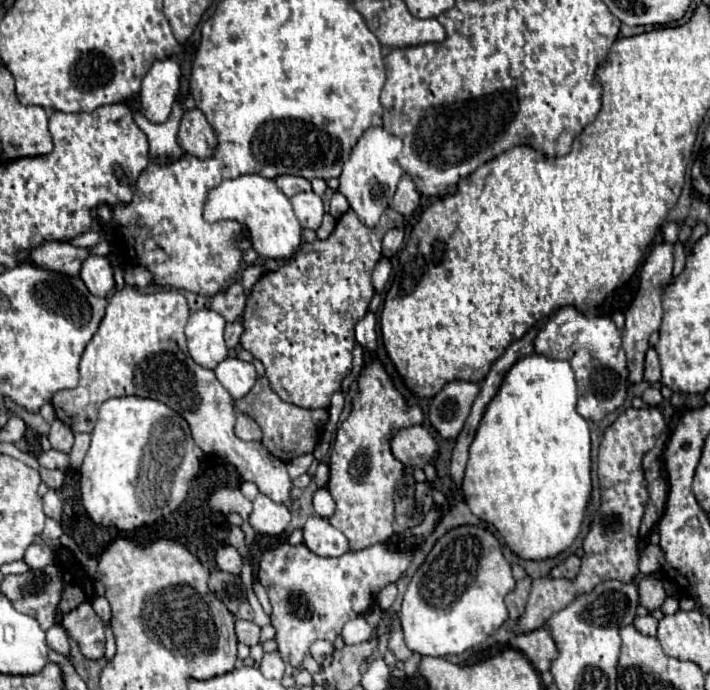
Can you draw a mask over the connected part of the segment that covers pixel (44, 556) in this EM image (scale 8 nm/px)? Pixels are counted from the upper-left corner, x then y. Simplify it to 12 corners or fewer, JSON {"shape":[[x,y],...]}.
{"shape":[[32,543],[24,561],[32,569],[42,569],[52,561],[48,545]]}

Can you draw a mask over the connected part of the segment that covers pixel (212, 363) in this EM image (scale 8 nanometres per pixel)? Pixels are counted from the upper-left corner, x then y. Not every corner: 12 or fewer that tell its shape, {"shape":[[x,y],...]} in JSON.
{"shape":[[212,309],[190,313],[188,353],[214,369],[228,357],[224,317]]}

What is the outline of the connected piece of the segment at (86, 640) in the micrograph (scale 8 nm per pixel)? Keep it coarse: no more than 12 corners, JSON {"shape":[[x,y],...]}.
{"shape":[[90,603],[64,615],[68,635],[88,659],[104,655],[104,623]]}

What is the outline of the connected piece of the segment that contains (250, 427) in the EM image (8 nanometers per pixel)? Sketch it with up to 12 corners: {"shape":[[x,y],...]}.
{"shape":[[244,413],[236,415],[234,431],[246,441],[260,441],[262,431]]}

